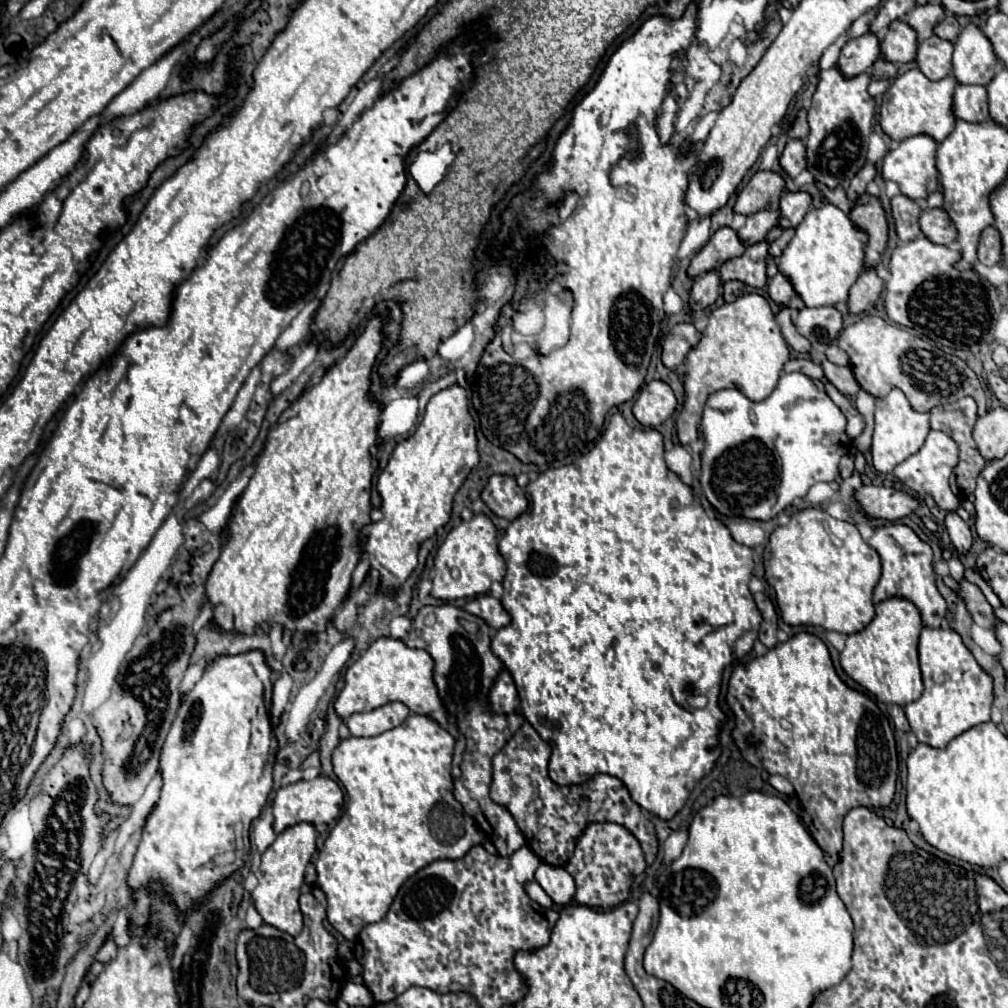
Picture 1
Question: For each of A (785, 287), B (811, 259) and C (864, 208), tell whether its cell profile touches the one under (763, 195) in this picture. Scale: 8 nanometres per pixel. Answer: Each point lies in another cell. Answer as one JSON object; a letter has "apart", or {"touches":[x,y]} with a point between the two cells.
{"A":"apart","B":"apart","C":"apart"}

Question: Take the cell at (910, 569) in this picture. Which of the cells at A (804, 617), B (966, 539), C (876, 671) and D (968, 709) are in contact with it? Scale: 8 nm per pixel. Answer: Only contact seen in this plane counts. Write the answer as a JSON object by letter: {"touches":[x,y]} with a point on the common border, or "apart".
{"A":{"touches":[880,569]},"B":"apart","C":{"touches":[906,600]},"D":{"touches":[931,628]}}

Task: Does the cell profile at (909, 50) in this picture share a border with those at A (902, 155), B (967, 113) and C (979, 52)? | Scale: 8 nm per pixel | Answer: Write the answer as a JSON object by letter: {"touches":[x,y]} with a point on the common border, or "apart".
{"A":"apart","B":"apart","C":"apart"}

